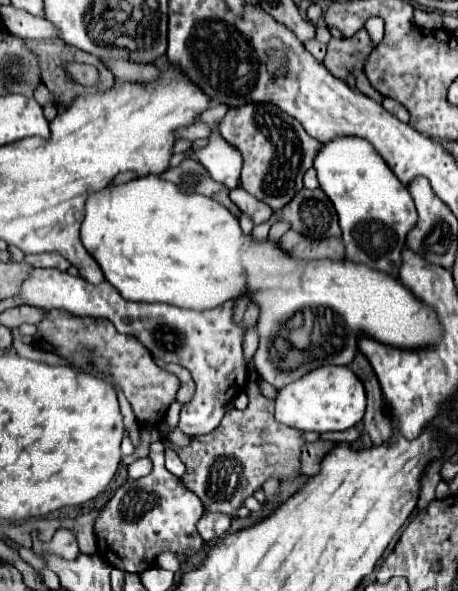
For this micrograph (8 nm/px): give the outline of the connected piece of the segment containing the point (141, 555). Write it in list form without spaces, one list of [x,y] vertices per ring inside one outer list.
[[[160,441],[150,445],[150,459],[154,463],[152,473],[136,481],[128,479],[98,513],[94,525],[100,539],[98,555],[108,565],[130,573],[150,569],[162,551],[178,553],[188,549],[194,553],[202,549],[204,543],[196,531],[196,523],[204,513],[202,501],[198,501],[198,497],[194,497],[194,493],[164,467],[164,445]]]

